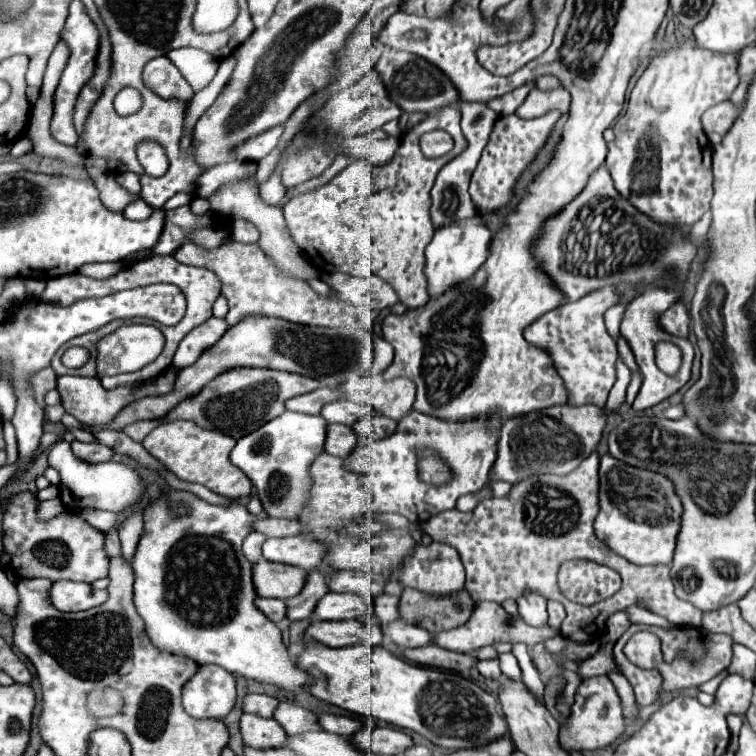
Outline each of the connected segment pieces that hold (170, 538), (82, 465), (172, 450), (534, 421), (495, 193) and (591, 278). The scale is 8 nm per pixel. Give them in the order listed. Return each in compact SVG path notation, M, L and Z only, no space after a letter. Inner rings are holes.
M174 491L144 511L144 535L138 543L132 559L134 581L134 605L138 615L146 623L146 633L156 647L194 659L198 665L216 663L226 671L242 675L246 679L272 683L282 689L296 691L298 687L310 685L308 673L300 671L288 655L280 629L268 621L268 617L256 607L256 589L252 583L252 565L242 553L242 541L252 533L252 521L258 517L250 515L244 505L230 503L230 507L210 505L188 491ZM170 503L184 503L188 513L176 517Z
M58 441L52 445L48 453L48 463L60 473L62 481L61 501L69 510L102 509L102 511L114 511L120 513L136 503L142 501L142 495L146 491L146 485L142 477L138 475L136 467L116 461L104 461L104 463L86 463L82 459L76 459L70 451L70 443Z
M192 421L162 423L158 431L152 431L142 441L142 445L152 457L156 457L164 467L168 467L168 471L172 471L182 481L206 485L210 491L224 495L228 499L240 499L252 493L252 481L228 459L232 447L236 445L236 439L220 431L202 429Z
M558 405L544 409L542 413L534 411L524 417L516 417L504 423L500 429L500 441L496 451L496 461L490 471L490 481L484 489L474 495L462 495L456 501L456 509L472 511L480 501L492 495L492 481L506 481L516 485L532 475L552 473L552 475L568 475L572 473L592 451L596 451L602 431L606 427L606 411L596 405Z
M550 111L538 119L520 119L518 115L506 115L498 118L496 127L490 135L488 145L484 147L484 165L478 165L469 185L469 194L480 215L494 213L512 201L514 187L526 167L536 159L538 151L550 137L556 121L560 119L558 111Z
M602 165L600 169L596 169L590 179L588 179L588 185L570 201L566 203L556 215L552 215L550 219L546 219L542 223L542 229L540 229L540 235L536 237L536 241L532 243L532 253L534 253L534 259L538 261L538 265L544 269L544 273L552 279L554 287L558 291L562 291L566 295L568 301L576 301L578 297L582 297L584 293L588 291L596 291L596 289L602 289L604 285L620 285L620 283L630 283L630 285L638 285L640 287L640 295L634 297L630 303L628 303L628 309L624 313L624 321L620 325L620 333L626 337L626 341L630 343L632 351L634 351L634 357L636 357L636 363L640 367L640 373L642 373L642 387L634 399L634 409L636 411L644 411L648 407L654 407L658 405L660 401L668 399L670 395L674 395L680 387L684 387L688 383L691 376L691 369L695 351L692 343L689 339L681 340L670 333L664 333L658 325L658 315L664 313L672 303L676 303L678 299L682 299L682 293L676 289L676 287L658 287L658 277L660 273L664 273L666 269L674 269L676 273L676 281L684 281L686 279L686 273L688 273L688 267L692 263L692 259L696 257L696 245L692 241L686 239L686 231L688 227L660 227L658 223L652 223L652 219L648 219L646 215L640 215L628 201L624 201L624 197L614 189L612 185L612 177L606 169L606 165ZM658 341L672 341L676 343L684 357L682 357L682 367L678 371L678 375L670 377L670 375L664 375L656 363L654 363L654 345Z

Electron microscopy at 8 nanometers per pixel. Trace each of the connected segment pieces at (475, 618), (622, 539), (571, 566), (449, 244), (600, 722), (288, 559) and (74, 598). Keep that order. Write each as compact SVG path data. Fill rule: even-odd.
M482 601L482 603L476 605L476 611L472 613L472 619L464 627L456 627L452 631L436 633L436 645L448 647L448 649L460 651L460 653L476 655L476 651L480 647L486 647L486 645L496 645L496 643L512 643L512 645L514 643L524 643L528 647L534 647L536 643L546 641L546 639L552 639L552 637L556 637L556 633L550 627L530 627L530 625L526 625L522 621L520 615L510 617L500 603Z
M612 455L600 459L600 515L594 529L612 551L632 563L672 563L680 519L682 503L666 475L626 465Z
M572 559L562 563L558 583L568 599L580 605L594 605L612 597L620 589L620 575L606 565Z
M474 215L472 219L464 219L464 223L452 223L452 227L442 227L442 231L434 233L432 243L426 247L426 279L428 279L428 301L444 295L454 285L460 285L480 269L480 265L488 259L490 247L490 229L486 227L484 217Z
M606 675L584 679L576 691L576 699L574 699L568 723L560 727L560 745L566 751L568 749L594 751L594 749L612 745L616 739L622 737L622 733L624 733L622 705L612 681Z
M304 535L284 537L284 539L266 539L262 545L262 557L276 563L298 565L306 571L322 565L326 555L326 545Z
M56 581L50 587L50 603L58 611L86 611L88 607L96 607L106 599L106 591L94 591L88 583L76 581Z

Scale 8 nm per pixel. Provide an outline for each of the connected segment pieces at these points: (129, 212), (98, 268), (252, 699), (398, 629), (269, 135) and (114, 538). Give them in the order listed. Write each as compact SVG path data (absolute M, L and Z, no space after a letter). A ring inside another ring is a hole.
M142 199L130 203L122 213L128 217L128 219L136 219L136 221L142 221L142 219L148 219L148 215L152 215L152 207L148 203L144 203Z
M101 262L90 263L90 265L84 265L80 269L82 275L94 275L94 277L108 277L108 275L114 275L116 271L121 270L124 267L122 262Z
M246 695L244 697L244 711L246 713L254 713L254 715L260 715L260 717L272 717L274 709L278 707L278 699L276 697L268 697L268 695Z
M398 619L398 623L388 623L388 625L382 625L384 627L384 635L408 649L408 647L424 647L424 645L430 645L432 643L432 633L426 631L424 627L418 627L418 625L412 625L412 623L406 623L402 619Z
M278 125L278 127L262 131L260 135L240 143L233 152L233 159L238 161L260 161L262 157L266 157L278 145L278 139L280 139L282 131L284 131L284 125Z
M116 529L106 531L106 551L108 551L108 557L120 555L120 539L118 539L118 531Z

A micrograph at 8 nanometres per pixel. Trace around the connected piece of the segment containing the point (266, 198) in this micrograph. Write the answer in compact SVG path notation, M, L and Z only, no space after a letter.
M276 171L272 177L260 187L260 197L268 205L276 205L280 201L280 195L284 195L284 187L280 187L280 179L276 179Z

